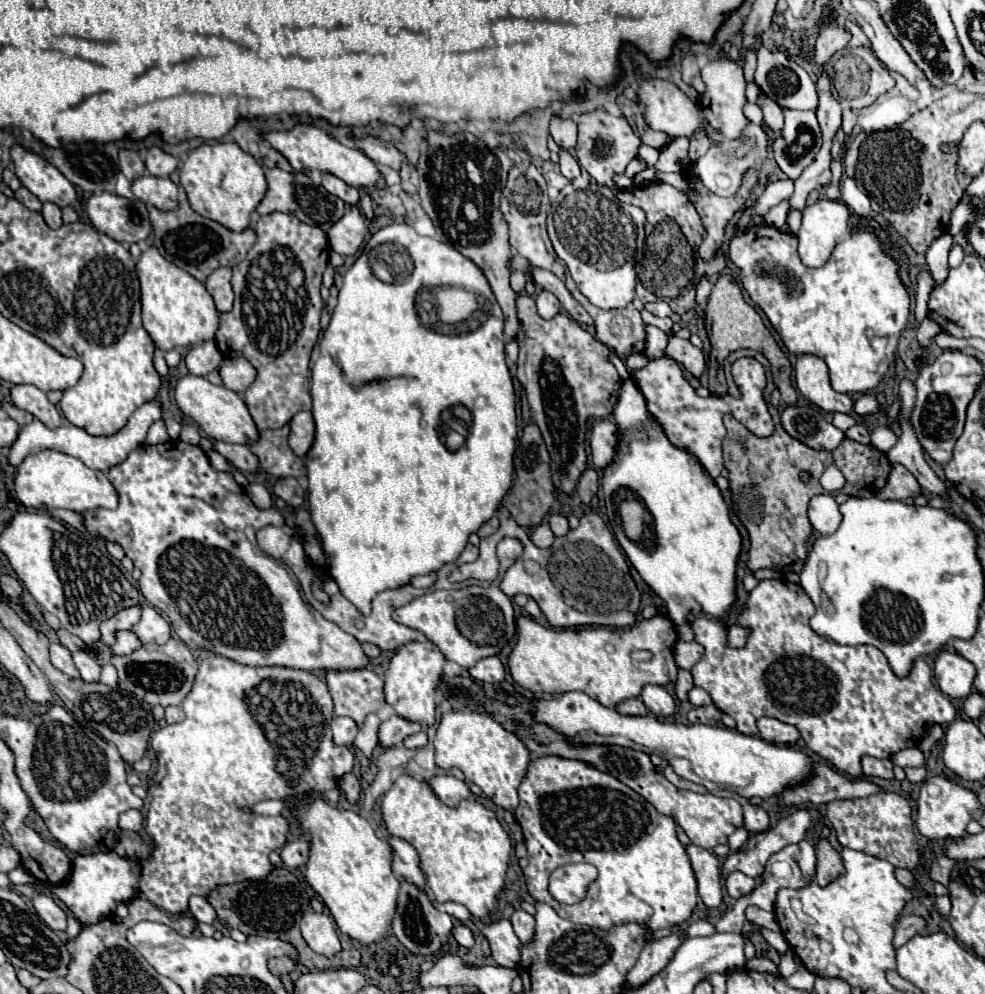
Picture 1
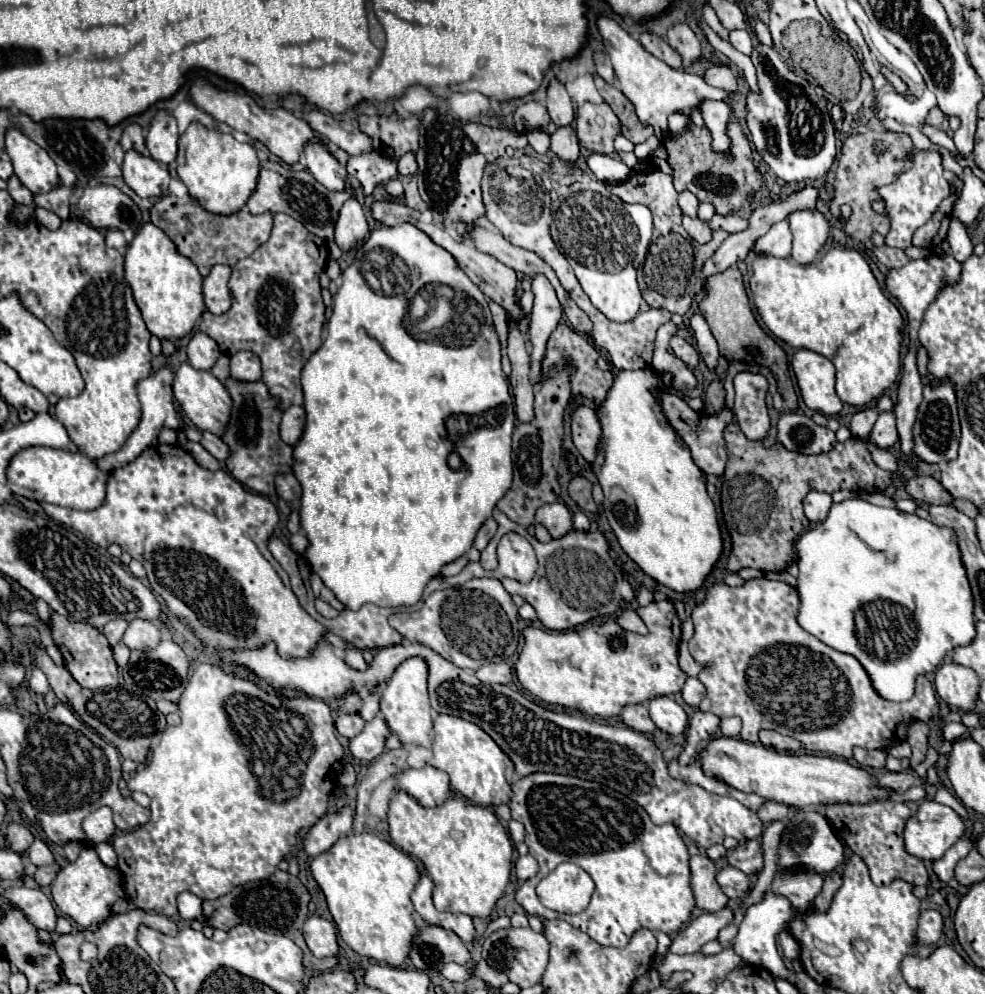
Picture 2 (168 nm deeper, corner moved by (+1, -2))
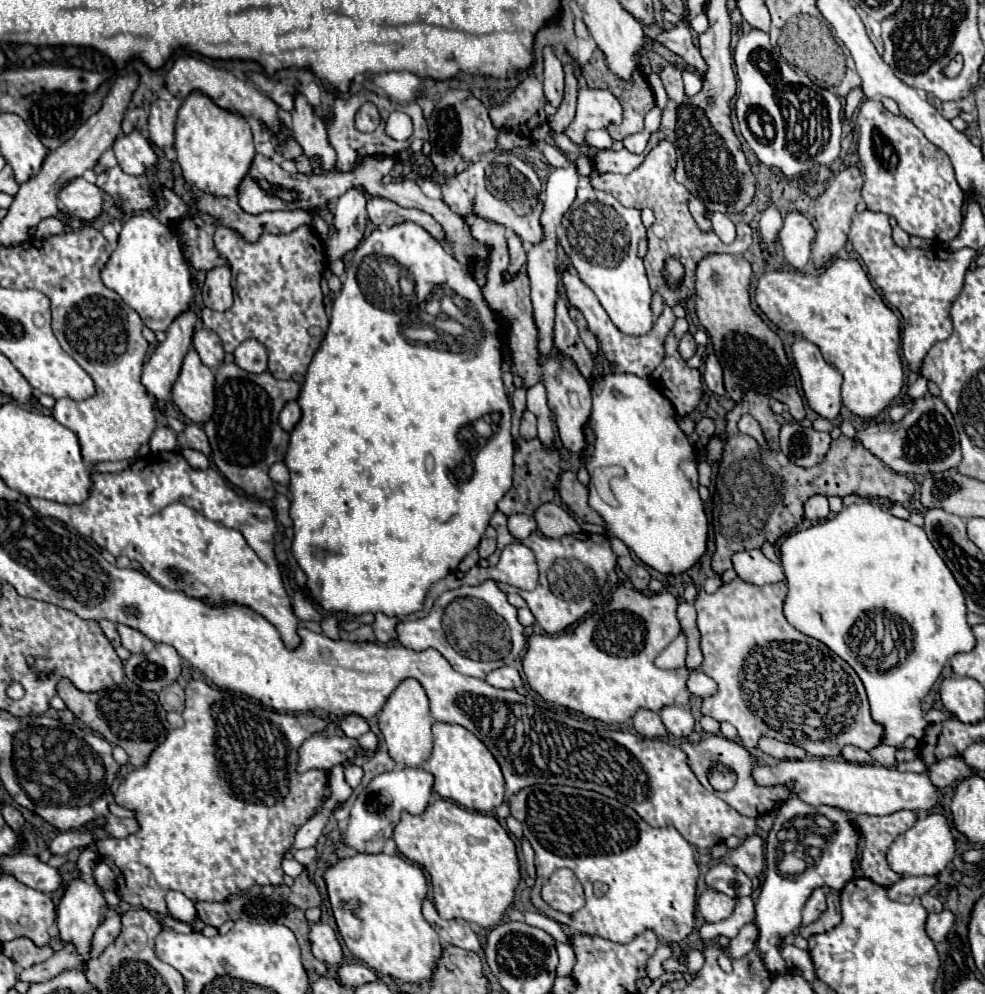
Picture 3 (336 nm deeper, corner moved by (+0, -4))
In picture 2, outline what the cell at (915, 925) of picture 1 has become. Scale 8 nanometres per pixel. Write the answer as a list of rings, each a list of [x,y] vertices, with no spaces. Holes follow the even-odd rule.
[[[922,910],[920,914],[920,920],[918,920],[918,932],[916,932],[916,938],[918,938],[918,944],[916,948],[920,946],[930,946],[930,944],[936,944],[942,936],[942,914],[938,910]]]

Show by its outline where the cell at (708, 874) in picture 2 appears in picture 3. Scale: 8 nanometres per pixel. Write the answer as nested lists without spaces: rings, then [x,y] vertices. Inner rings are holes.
[[[707,888],[699,896],[697,906],[699,906],[699,912],[703,914],[703,918],[707,922],[719,922],[719,920],[725,920],[727,916],[731,916],[735,900],[729,898],[727,894],[721,894],[721,892],[713,890],[713,888]]]

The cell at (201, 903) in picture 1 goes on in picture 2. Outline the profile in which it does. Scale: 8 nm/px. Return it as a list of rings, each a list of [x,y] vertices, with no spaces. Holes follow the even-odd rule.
[[[180,892],[178,898],[178,914],[184,920],[198,920],[202,918],[202,900],[190,892]]]

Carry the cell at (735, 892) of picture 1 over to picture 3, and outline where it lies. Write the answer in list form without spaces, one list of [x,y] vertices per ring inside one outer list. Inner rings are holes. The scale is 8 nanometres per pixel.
[[[717,862],[705,876],[707,886],[731,896],[751,896],[751,878],[727,862]]]

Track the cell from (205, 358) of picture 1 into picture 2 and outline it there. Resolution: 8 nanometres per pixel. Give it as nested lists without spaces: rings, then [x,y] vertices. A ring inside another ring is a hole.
[[[194,332],[194,336],[186,346],[186,352],[188,352],[188,362],[200,370],[210,370],[222,354],[218,344],[204,332]]]

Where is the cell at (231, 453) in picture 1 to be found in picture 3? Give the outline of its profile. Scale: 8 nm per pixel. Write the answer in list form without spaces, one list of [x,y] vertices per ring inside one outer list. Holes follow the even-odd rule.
[[[187,424],[187,428],[181,434],[177,434],[177,442],[179,442],[179,448],[187,446],[187,448],[193,448],[193,450],[199,450],[199,452],[211,456],[211,446],[209,446],[207,434],[199,424]]]

